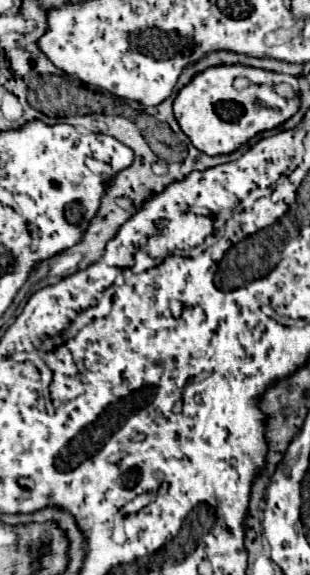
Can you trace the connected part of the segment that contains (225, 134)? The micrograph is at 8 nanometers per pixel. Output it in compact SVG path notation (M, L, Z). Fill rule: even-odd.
M213 67L191 79L187 87L183 87L173 103L175 119L179 121L183 133L191 139L191 143L207 153L207 155L229 155L239 147L247 145L261 131L271 131L283 125L291 115L279 115L279 95L273 91L273 85L287 81L287 75L275 75L263 69L253 67ZM235 79L247 79L249 85L239 89ZM263 101L275 101L269 109L263 109Z

